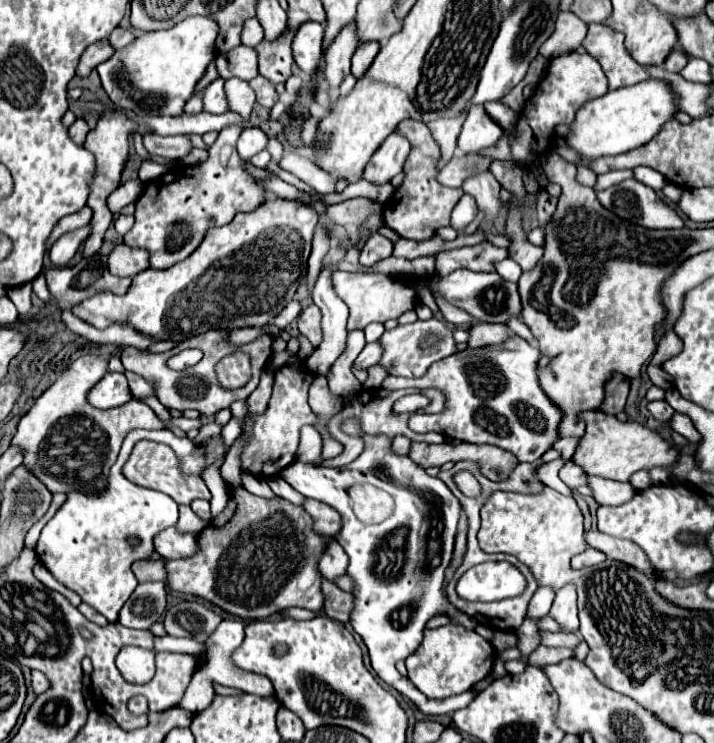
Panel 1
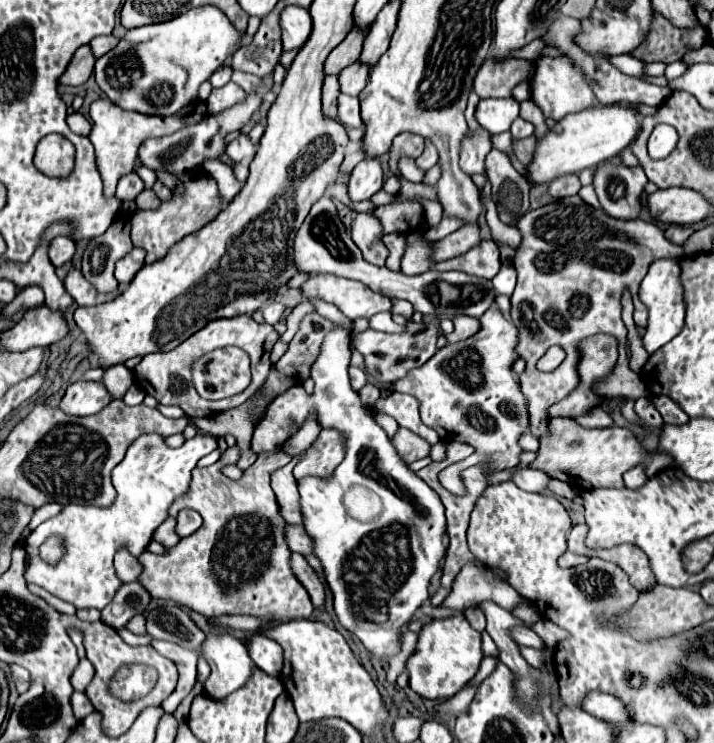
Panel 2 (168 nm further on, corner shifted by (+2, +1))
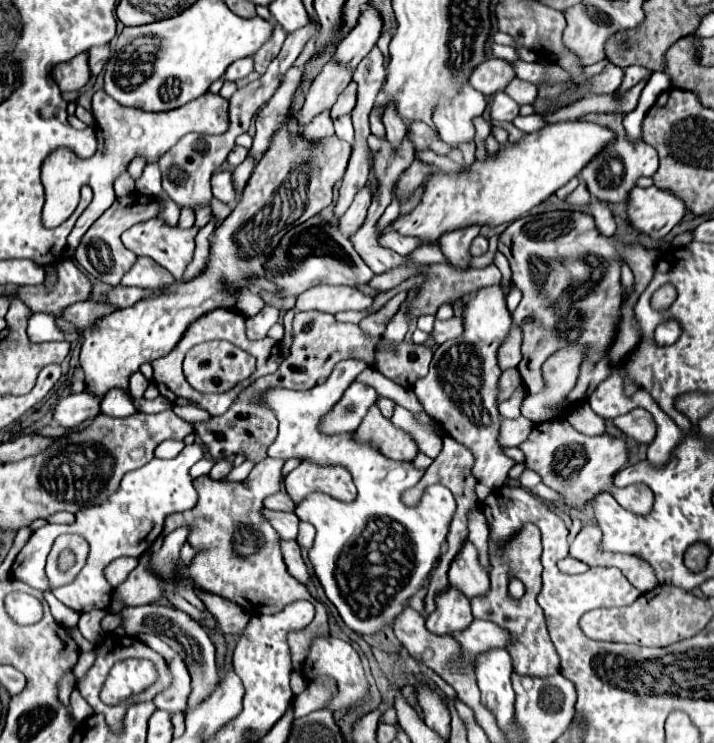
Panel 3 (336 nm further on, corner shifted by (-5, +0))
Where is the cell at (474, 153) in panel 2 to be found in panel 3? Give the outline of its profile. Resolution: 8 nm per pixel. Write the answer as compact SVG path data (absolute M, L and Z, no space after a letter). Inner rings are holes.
M470 84L460 88L456 100L444 100L440 108L436 108L436 128L440 138L450 146L458 146L460 142L468 142L474 138L472 118L480 116L486 108L486 98L476 92Z

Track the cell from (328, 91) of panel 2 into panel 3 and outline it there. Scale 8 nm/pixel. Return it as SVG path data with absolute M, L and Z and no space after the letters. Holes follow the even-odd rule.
M322 112L320 116L316 116L306 128L302 128L300 132L304 138L308 138L310 142L318 142L322 138L328 138L334 134L334 126L330 120L330 112Z

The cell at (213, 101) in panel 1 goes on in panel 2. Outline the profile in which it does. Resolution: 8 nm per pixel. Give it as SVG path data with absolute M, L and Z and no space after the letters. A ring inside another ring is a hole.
M219 67L213 75L211 75L211 79L209 79L209 83L213 85L213 87L223 87L225 83L229 83L229 79L231 79L231 73L233 73L233 69L229 69L229 67Z

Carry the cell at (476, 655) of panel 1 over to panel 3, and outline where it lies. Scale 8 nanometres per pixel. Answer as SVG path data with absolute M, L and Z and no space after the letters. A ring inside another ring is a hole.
M448 586L440 596L436 596L436 610L426 618L426 628L434 634L452 634L454 630L464 630L472 622L470 600Z

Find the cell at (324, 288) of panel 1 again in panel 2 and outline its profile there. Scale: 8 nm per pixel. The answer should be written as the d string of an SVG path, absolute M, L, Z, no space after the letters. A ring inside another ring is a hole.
M333 327L321 345L321 353L311 367L311 379L315 381L315 391L309 397L277 397L255 427L251 449L255 453L275 451L289 439L289 425L295 419L301 427L309 411L317 411L317 419L321 427L333 427L345 433L347 453L341 465L333 471L329 479L305 477L299 479L301 507L303 507L303 527L315 543L315 555L321 559L325 569L325 579L335 599L335 613L339 623L359 637L365 649L379 661L389 663L401 651L401 637L407 631L407 625L415 611L429 599L429 581L439 569L439 561L445 555L443 537L447 533L445 507L439 495L417 477L409 465L397 455L385 431L377 425L371 411L361 405L357 391L353 391L347 375L347 367L351 361L349 351L349 331L341 327Z

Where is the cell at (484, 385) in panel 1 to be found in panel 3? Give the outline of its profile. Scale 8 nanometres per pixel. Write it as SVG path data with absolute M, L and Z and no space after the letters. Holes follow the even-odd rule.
M486 286L476 292L462 310L464 336L440 344L434 352L430 372L414 384L414 392L428 416L438 420L448 436L464 444L474 454L474 476L488 488L500 488L508 480L508 470L516 464L502 454L498 444L500 414L496 406L498 378L502 370L496 364L496 350L504 342L512 318L506 308L506 296L500 286Z

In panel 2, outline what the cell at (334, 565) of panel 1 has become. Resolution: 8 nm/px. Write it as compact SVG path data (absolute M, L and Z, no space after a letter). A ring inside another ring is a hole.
M301 525L285 527L285 539L287 539L291 551L301 553L301 555L313 555L313 541L309 539L305 527L301 527Z

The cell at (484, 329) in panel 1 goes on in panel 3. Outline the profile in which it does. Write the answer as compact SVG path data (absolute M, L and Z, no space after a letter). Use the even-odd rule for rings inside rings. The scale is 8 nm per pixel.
M450 318L450 320L436 320L434 322L434 330L432 330L432 338L436 344L444 344L450 338L456 338L462 334L462 320L460 318Z

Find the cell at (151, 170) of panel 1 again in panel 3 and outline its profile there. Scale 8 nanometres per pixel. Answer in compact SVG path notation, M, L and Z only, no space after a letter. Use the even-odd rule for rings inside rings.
M146 164L142 176L136 180L136 190L142 192L142 194L150 194L150 196L160 196L162 194L158 164Z

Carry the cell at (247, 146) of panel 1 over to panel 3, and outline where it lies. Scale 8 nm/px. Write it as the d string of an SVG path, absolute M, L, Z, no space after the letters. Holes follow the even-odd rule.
M234 146L232 152L228 154L226 162L228 162L232 168L236 168L238 164L242 164L242 162L246 160L246 156L248 156L248 150L246 150L246 148L242 148L242 146Z

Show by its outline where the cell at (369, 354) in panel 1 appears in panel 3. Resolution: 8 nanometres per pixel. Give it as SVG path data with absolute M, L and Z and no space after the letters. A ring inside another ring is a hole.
M352 382L344 396L332 406L332 410L320 420L320 432L324 434L344 434L344 432L356 432L362 418L366 416L368 408L376 402L378 394L372 386Z

